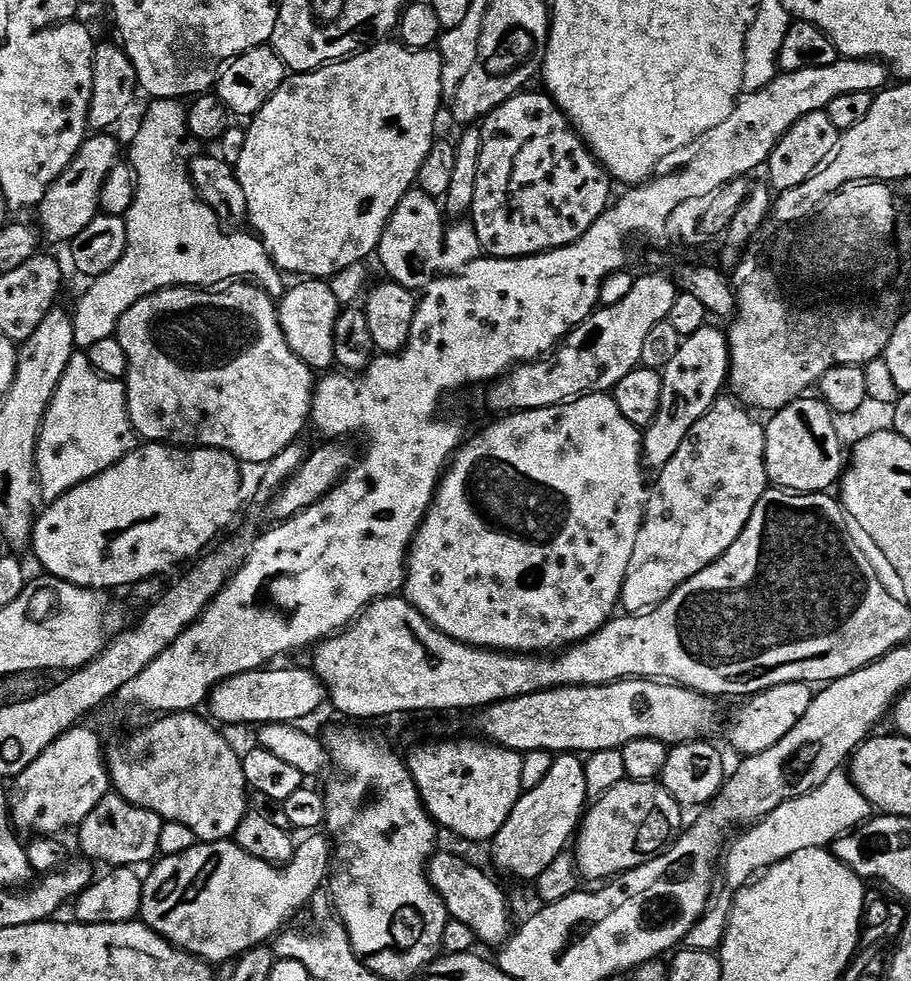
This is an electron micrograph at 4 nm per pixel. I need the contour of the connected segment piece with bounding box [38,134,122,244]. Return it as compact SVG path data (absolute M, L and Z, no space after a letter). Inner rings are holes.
M92 134L85 139L75 157L64 173L51 184L38 205L40 212L40 228L54 243L71 242L90 224L101 211L100 191L108 180L108 175L116 168L116 163L122 160L122 148L112 134Z

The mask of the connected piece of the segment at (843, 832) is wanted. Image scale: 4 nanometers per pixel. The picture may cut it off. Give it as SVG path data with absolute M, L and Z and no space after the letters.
M841 770L830 774L822 786L810 790L810 794L802 794L798 798L790 798L790 802L782 802L778 810L772 810L766 814L758 823L751 825L739 833L736 841L733 839L727 845L726 855L722 860L722 880L724 876L724 885L719 885L718 891L713 895L708 909L704 911L704 917L700 923L692 929L691 936L688 937L686 944L693 952L716 952L720 943L724 940L726 926L728 925L728 916L732 912L732 902L737 892L742 888L748 887L753 879L774 867L778 862L790 858L790 854L798 854L798 850L810 850L811 848L828 848L835 845L841 836L847 836L849 832L855 832L862 824L867 824L873 815L874 809L872 803L865 798L854 786L851 775L847 771Z

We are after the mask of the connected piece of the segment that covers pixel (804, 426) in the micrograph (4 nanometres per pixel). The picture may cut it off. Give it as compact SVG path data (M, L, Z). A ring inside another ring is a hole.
M819 398L808 399L793 400L769 419L772 421L767 421L764 461L769 481L777 489L824 494L835 480L837 483L841 479L846 456L840 453L840 436L836 433L837 421L832 409Z

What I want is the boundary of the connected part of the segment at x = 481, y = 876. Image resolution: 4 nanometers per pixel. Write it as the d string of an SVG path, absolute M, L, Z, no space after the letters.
M437 851L428 861L428 881L444 900L449 917L465 923L473 931L480 944L500 944L509 939L514 924L508 921L508 900L504 892L483 872L472 864L467 864L452 852Z

